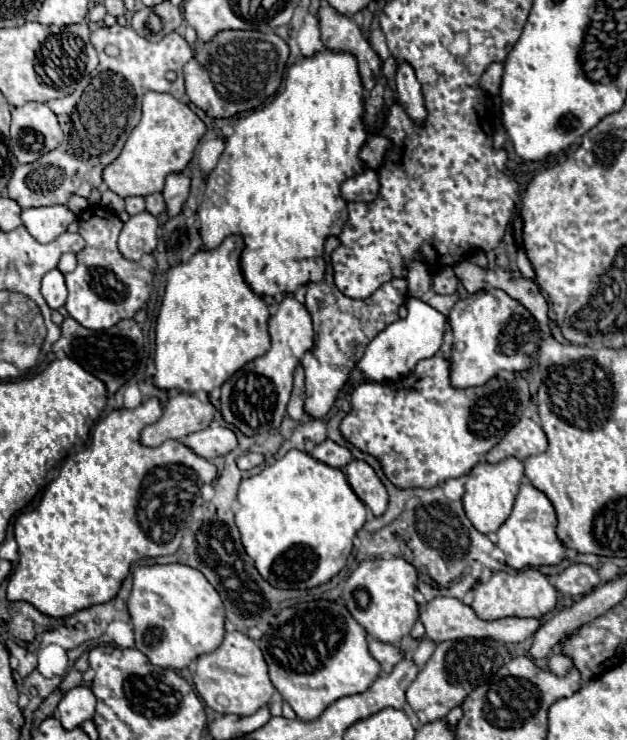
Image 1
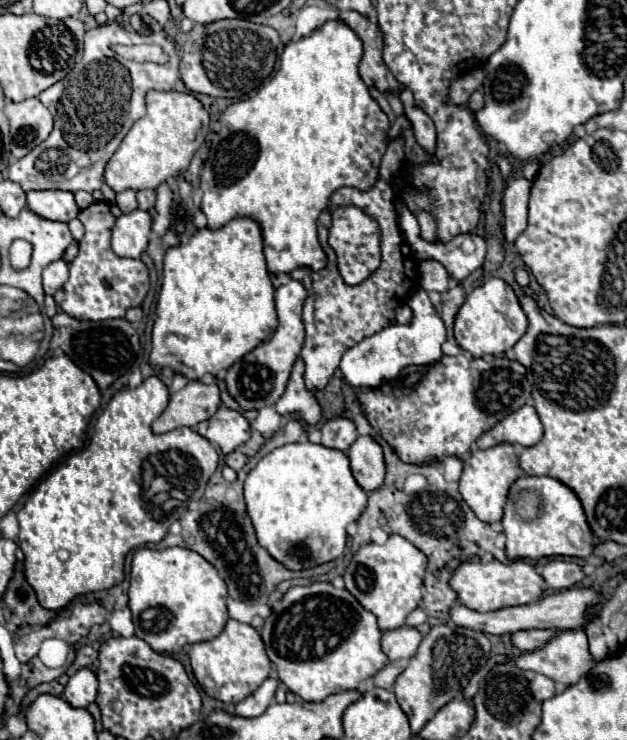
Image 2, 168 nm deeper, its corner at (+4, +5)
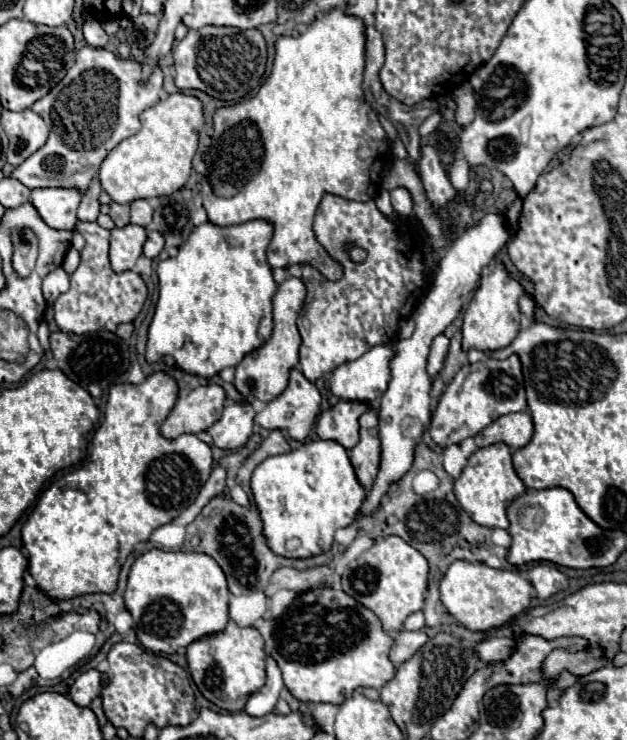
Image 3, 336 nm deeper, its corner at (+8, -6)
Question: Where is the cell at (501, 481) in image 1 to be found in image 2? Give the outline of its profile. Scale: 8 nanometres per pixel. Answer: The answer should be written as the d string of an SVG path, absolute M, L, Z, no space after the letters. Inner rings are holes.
M507 442L497 444L487 450L477 448L465 460L465 468L459 478L459 492L479 520L497 522L503 518L503 506L507 500L509 486L519 478L519 474L521 474L519 458L517 458L515 448L511 444L507 444Z

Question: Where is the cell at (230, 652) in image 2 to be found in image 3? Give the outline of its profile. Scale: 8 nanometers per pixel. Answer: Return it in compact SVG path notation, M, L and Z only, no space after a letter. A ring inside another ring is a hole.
M233 621L225 631L199 639L187 647L187 663L191 677L203 697L225 711L241 711L249 695L257 693L265 683L265 643L257 629L237 627Z

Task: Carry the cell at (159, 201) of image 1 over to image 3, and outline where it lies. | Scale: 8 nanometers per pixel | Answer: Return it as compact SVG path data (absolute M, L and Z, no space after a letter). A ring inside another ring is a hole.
M137 199L131 203L131 223L147 227L151 223L151 215L153 215L153 209L145 199Z

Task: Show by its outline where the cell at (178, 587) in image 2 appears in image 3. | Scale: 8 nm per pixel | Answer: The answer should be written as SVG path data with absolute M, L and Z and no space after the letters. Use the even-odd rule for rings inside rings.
M151 549L135 559L127 591L125 591L125 607L133 617L135 633L141 643L151 653L157 655L171 655L179 647L187 647L189 643L221 633L229 621L227 615L227 603L229 603L229 591L227 591L227 579L221 571L221 567L215 563L213 557L205 553L183 553L183 551L161 551Z

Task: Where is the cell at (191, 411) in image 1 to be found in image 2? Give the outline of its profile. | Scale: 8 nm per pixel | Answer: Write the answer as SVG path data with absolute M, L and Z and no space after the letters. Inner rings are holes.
M193 380L183 390L171 394L167 410L153 422L153 432L163 434L181 426L195 428L199 422L211 418L219 406L219 386Z

